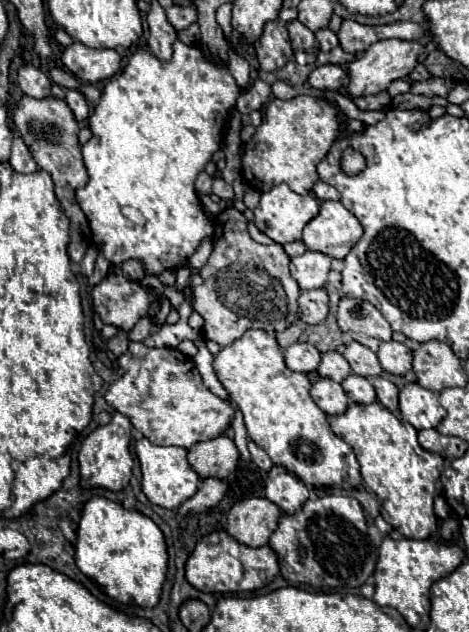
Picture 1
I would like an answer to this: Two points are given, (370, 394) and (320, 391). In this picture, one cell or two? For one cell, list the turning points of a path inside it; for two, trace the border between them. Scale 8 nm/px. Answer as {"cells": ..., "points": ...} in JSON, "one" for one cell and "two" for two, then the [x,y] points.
{"cells":"two","points":[[341,383],[342,387],[344,388],[344,391],[346,392],[346,395],[348,396],[350,403]]}

